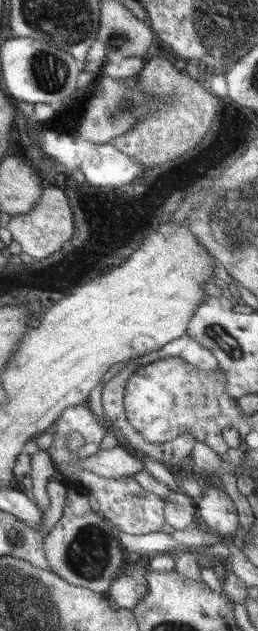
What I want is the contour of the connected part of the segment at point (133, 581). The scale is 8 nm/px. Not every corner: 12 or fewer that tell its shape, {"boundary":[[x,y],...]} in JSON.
{"boundary":[[147,565],[127,568],[107,596],[134,609],[148,591]]}

